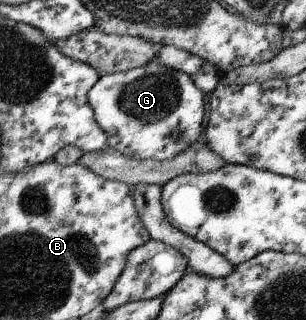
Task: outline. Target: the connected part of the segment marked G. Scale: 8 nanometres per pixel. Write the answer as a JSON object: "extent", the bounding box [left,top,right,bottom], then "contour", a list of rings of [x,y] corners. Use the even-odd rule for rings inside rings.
{"extent":[89,60,207,161],"contour":[[[155,60],[146,66],[133,68],[125,73],[101,76],[101,80],[89,93],[90,106],[94,110],[97,122],[107,132],[108,147],[115,148],[121,154],[138,159],[156,159],[163,161],[173,159],[198,140],[204,132],[207,114],[205,113],[205,93],[197,89],[191,76],[165,67]],[[175,128],[184,131],[182,138],[175,138]]]}

